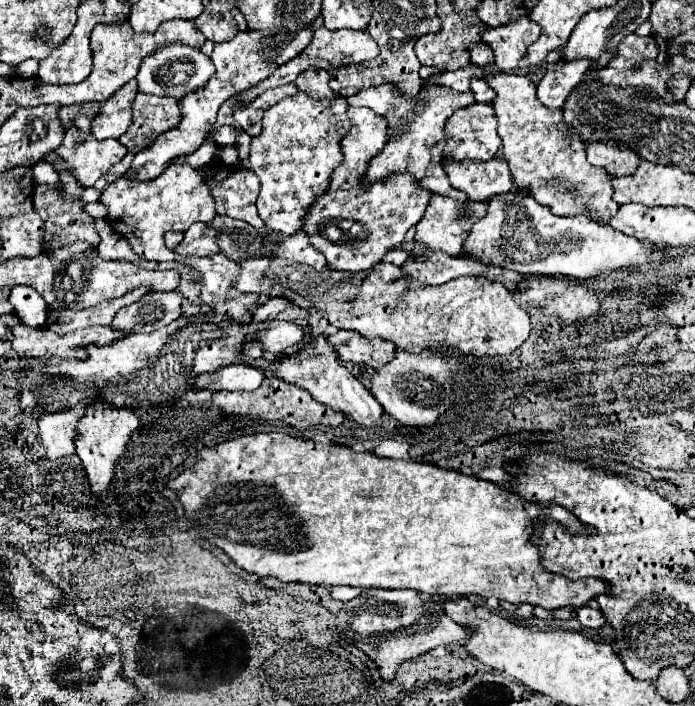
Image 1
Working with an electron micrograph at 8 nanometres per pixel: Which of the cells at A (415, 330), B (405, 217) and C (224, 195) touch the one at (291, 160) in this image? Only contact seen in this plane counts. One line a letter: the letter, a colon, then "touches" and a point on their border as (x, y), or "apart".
A: touches (281, 232)
B: touches (333, 169)
C: touches (257, 196)

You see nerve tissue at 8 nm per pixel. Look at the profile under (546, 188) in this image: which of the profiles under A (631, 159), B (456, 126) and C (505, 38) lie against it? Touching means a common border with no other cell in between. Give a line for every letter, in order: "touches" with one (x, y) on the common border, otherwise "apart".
A: touches (592, 164)
B: touches (496, 124)
C: touches (502, 70)

